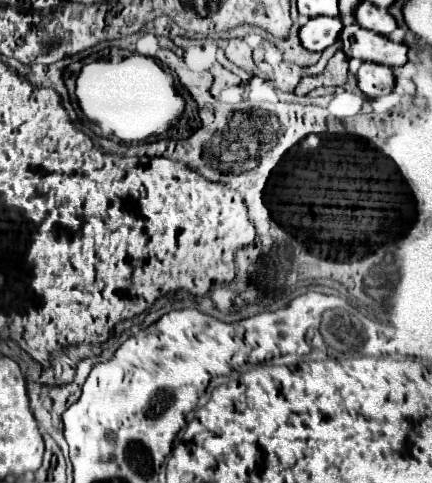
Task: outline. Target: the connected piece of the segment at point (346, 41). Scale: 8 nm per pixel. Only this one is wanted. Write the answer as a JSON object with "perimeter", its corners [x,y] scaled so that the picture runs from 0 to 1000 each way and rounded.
{"perimeter":[[[806,52],[787,64],[782,85],[806,122],[833,122],[880,130],[898,139],[931,139],[944,126],[944,97],[935,89],[907,89],[898,77],[856,68],[833,52]]]}

